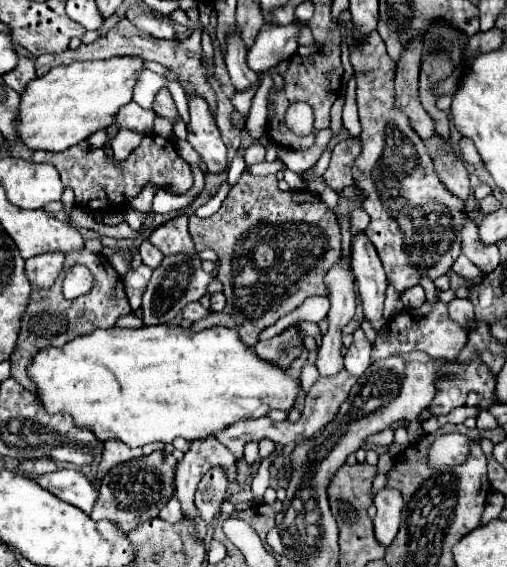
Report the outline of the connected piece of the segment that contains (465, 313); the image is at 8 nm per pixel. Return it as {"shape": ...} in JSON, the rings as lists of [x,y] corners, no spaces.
{"shape":[[[452,300],[448,304],[450,308],[450,318],[454,318],[458,324],[472,328],[474,324],[474,306],[470,304],[470,300]]]}

